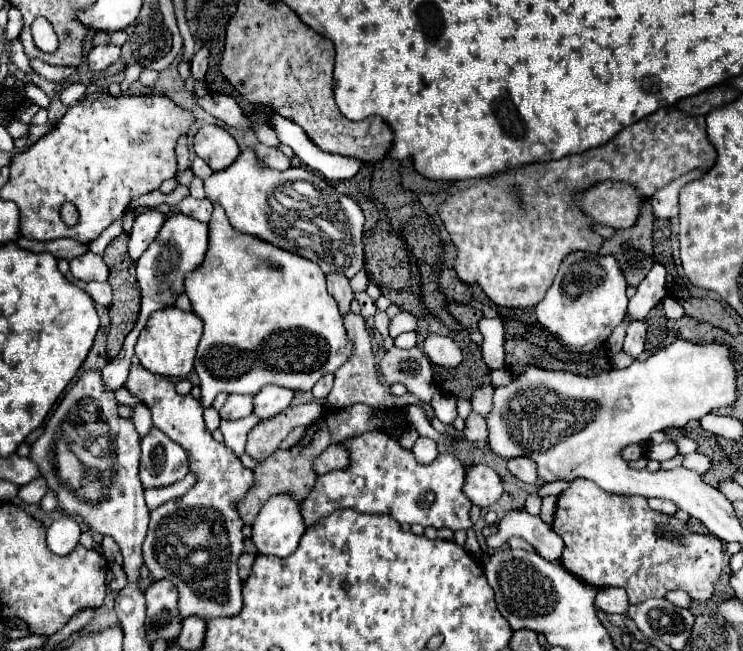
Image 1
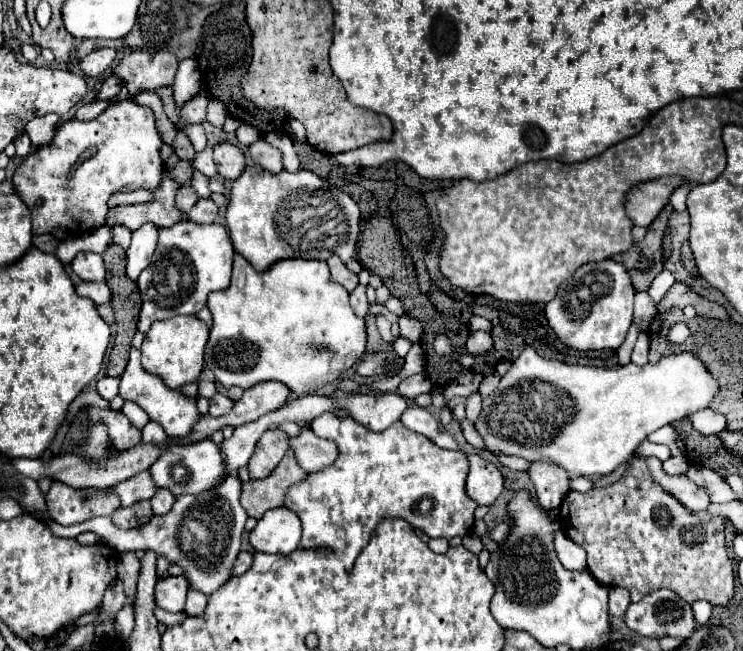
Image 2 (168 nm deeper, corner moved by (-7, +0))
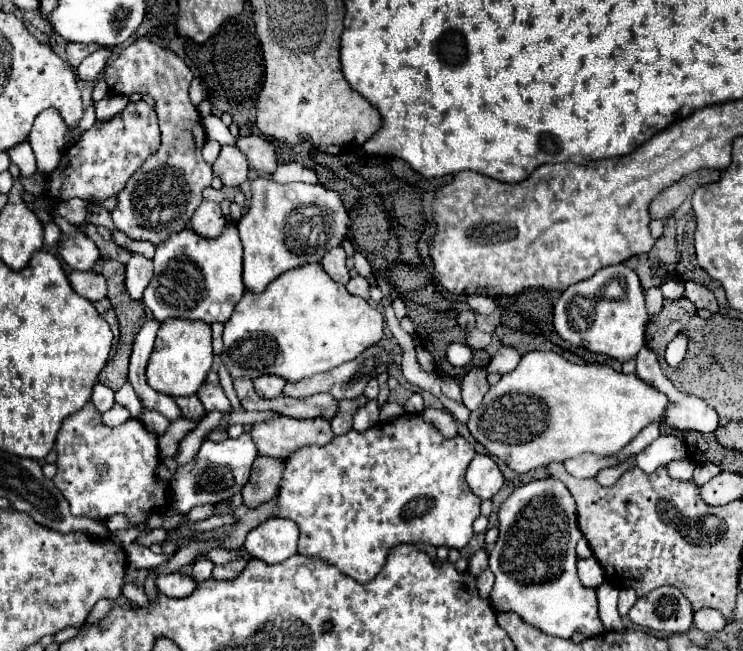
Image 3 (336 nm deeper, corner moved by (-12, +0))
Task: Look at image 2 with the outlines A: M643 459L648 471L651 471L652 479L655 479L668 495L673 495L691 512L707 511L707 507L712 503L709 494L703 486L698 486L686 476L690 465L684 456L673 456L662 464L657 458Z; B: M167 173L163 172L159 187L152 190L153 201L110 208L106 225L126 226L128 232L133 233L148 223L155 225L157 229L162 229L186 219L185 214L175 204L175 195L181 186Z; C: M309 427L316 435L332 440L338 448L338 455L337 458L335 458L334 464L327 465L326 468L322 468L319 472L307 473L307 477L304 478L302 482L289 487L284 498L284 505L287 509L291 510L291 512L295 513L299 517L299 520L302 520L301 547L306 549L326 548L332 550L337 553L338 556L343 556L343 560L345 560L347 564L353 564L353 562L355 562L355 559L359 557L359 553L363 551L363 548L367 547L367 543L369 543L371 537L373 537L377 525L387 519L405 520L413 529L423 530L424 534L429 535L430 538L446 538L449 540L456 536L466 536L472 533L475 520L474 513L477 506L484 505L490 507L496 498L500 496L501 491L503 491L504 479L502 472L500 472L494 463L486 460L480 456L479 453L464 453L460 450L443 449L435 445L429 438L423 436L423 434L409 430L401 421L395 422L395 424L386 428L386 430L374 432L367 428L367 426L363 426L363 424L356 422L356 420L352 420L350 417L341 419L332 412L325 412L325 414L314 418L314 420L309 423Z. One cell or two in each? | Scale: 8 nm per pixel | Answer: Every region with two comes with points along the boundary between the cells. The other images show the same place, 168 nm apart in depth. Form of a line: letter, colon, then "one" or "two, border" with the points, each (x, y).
A: two, border (661, 464), (662, 469), (668, 475), (684, 474)
B: one
C: two, border (466, 453), (468, 469), (465, 476), (464, 489), (478, 504)

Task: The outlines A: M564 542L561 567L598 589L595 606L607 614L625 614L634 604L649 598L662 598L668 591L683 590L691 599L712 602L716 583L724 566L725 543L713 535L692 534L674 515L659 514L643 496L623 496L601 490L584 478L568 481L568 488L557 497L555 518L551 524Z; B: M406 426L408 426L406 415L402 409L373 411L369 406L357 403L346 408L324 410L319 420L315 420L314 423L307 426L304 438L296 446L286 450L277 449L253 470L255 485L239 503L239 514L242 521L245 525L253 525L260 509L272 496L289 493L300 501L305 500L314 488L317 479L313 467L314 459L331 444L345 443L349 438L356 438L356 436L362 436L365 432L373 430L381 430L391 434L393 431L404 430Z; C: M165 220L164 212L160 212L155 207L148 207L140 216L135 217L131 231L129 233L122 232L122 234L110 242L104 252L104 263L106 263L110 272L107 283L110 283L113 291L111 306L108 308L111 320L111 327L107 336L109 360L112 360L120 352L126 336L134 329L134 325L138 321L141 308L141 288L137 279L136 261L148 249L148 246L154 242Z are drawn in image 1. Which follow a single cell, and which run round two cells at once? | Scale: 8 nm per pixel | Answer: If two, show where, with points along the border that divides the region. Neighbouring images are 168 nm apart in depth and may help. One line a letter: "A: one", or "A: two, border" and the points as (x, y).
A: two, border (598, 589), (609, 585), (621, 587), (625, 591), (630, 605)
B: one
C: two, border (129, 233), (127, 254), (135, 261)

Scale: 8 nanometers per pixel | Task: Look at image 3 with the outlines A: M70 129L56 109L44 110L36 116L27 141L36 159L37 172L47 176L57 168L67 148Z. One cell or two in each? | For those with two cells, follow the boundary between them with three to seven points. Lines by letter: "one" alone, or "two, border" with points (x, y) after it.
A: one

